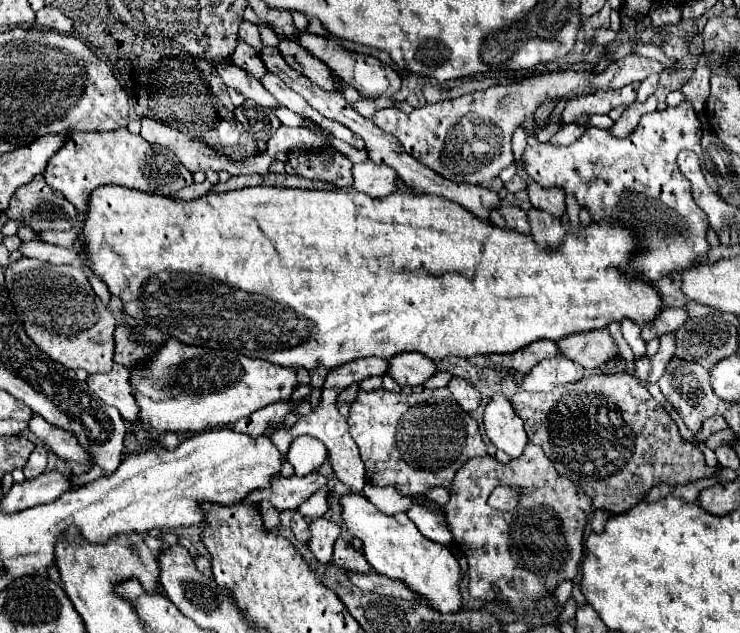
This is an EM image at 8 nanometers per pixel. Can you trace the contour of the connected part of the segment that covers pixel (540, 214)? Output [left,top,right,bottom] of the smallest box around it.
[528,209,566,249]

